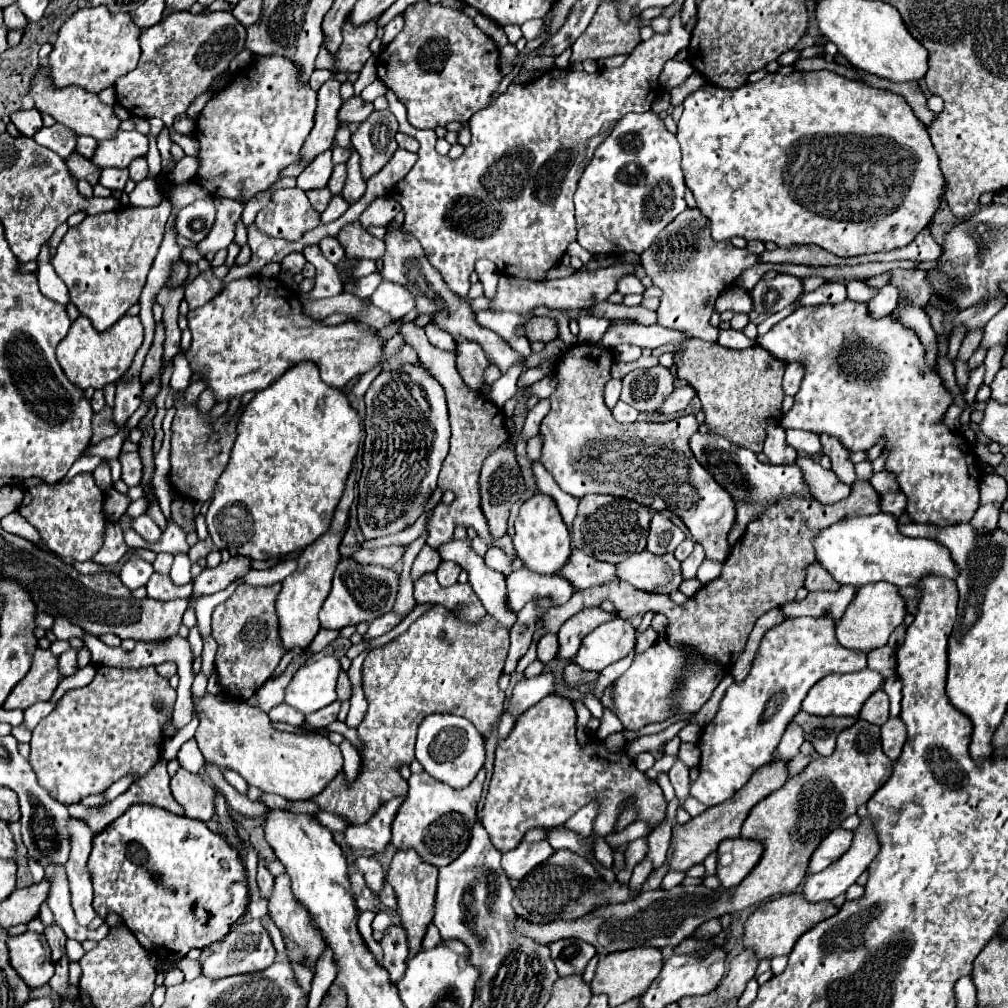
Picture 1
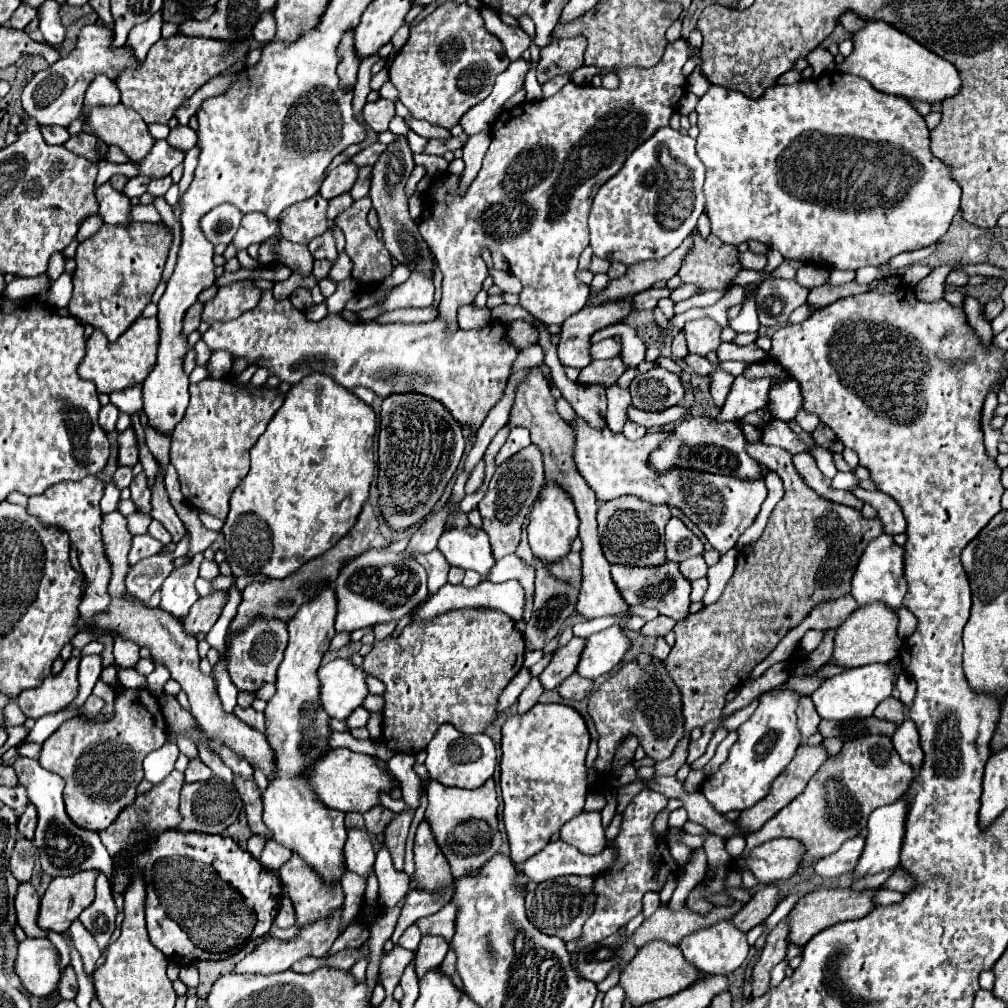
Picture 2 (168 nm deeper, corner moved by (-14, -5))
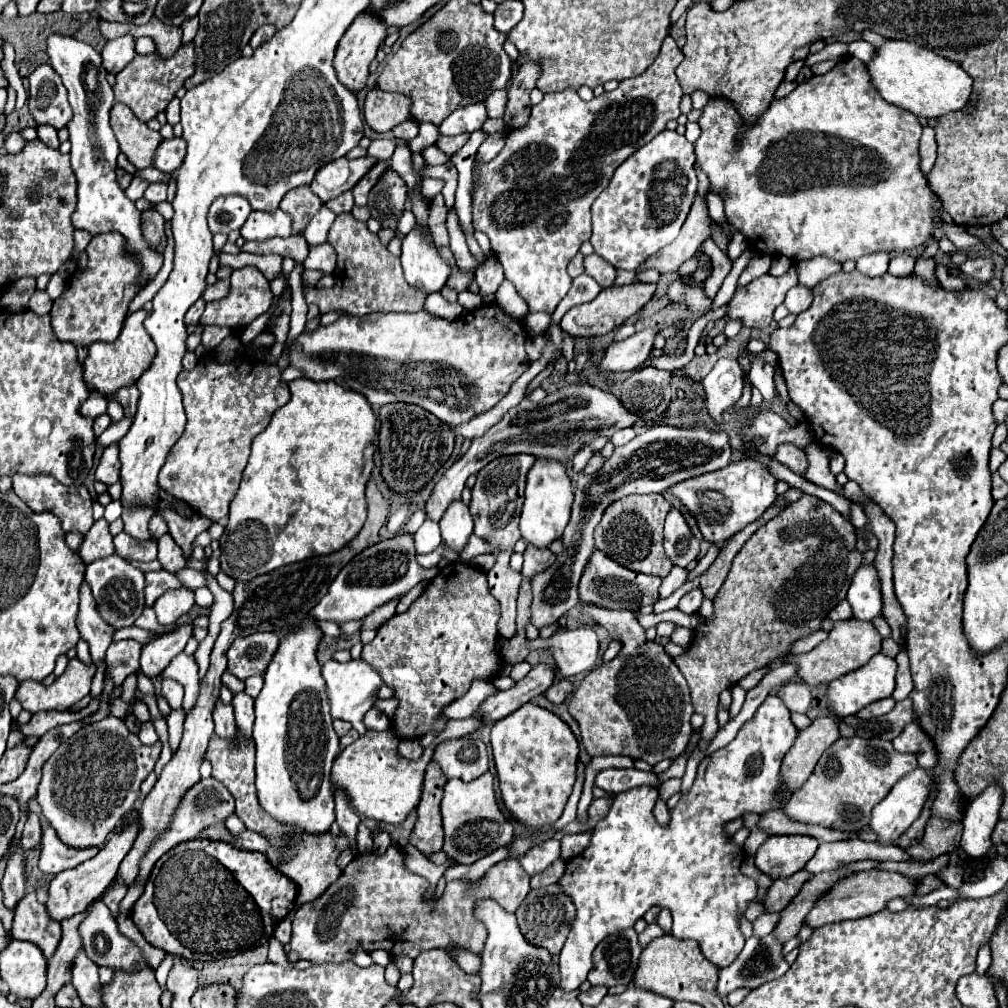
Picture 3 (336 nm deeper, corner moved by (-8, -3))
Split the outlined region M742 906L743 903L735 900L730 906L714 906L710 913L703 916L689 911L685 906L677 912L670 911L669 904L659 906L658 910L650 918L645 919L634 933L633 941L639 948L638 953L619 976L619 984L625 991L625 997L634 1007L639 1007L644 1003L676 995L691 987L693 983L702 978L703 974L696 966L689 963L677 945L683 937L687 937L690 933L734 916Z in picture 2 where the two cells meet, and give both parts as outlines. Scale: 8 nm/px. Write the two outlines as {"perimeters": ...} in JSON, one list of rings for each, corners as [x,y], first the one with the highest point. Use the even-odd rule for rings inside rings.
{"perimeters":[[[[735,900],[730,906],[714,906],[707,915],[697,915],[685,906],[680,911],[670,911],[669,904],[659,906],[653,915],[645,919],[636,929],[633,941],[638,948],[653,940],[678,945],[683,937],[708,927],[717,921],[732,917],[742,908],[743,903]]],[[[653,940],[639,948],[636,957],[628,963],[620,973],[619,984],[625,991],[625,997],[634,1007],[670,997],[691,987],[702,978],[698,968],[684,957],[682,950],[676,945],[670,945],[661,940]]]]}

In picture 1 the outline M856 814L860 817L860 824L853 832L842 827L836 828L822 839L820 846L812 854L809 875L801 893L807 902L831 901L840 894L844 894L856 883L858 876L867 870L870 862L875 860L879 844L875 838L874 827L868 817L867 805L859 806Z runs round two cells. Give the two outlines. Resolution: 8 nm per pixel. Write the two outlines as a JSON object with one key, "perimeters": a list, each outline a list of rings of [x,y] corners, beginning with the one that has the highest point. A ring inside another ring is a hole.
{"perimeters":[[[[867,805],[859,806],[856,814],[860,817],[860,824],[853,830],[854,838],[849,850],[842,855],[842,858],[827,866],[825,870],[821,870],[818,873],[809,873],[807,876],[808,878],[806,878],[803,887],[804,890],[801,893],[807,902],[831,901],[833,898],[840,896],[840,894],[844,894],[856,883],[858,876],[867,870],[870,862],[875,860],[879,844],[875,838],[874,827],[868,817]]],[[[836,828],[822,839],[820,846],[812,854],[809,863],[809,873],[818,873],[836,862],[849,850],[854,834],[851,830]]]]}

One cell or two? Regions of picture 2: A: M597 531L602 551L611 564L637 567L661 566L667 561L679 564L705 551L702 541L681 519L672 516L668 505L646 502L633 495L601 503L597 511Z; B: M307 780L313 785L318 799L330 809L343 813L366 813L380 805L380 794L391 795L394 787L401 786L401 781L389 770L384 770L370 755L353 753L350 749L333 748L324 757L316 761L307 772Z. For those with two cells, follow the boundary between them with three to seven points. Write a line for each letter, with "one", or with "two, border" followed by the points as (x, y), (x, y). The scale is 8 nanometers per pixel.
A: two, border (672, 516), (664, 528), (664, 552), (667, 560)
B: one

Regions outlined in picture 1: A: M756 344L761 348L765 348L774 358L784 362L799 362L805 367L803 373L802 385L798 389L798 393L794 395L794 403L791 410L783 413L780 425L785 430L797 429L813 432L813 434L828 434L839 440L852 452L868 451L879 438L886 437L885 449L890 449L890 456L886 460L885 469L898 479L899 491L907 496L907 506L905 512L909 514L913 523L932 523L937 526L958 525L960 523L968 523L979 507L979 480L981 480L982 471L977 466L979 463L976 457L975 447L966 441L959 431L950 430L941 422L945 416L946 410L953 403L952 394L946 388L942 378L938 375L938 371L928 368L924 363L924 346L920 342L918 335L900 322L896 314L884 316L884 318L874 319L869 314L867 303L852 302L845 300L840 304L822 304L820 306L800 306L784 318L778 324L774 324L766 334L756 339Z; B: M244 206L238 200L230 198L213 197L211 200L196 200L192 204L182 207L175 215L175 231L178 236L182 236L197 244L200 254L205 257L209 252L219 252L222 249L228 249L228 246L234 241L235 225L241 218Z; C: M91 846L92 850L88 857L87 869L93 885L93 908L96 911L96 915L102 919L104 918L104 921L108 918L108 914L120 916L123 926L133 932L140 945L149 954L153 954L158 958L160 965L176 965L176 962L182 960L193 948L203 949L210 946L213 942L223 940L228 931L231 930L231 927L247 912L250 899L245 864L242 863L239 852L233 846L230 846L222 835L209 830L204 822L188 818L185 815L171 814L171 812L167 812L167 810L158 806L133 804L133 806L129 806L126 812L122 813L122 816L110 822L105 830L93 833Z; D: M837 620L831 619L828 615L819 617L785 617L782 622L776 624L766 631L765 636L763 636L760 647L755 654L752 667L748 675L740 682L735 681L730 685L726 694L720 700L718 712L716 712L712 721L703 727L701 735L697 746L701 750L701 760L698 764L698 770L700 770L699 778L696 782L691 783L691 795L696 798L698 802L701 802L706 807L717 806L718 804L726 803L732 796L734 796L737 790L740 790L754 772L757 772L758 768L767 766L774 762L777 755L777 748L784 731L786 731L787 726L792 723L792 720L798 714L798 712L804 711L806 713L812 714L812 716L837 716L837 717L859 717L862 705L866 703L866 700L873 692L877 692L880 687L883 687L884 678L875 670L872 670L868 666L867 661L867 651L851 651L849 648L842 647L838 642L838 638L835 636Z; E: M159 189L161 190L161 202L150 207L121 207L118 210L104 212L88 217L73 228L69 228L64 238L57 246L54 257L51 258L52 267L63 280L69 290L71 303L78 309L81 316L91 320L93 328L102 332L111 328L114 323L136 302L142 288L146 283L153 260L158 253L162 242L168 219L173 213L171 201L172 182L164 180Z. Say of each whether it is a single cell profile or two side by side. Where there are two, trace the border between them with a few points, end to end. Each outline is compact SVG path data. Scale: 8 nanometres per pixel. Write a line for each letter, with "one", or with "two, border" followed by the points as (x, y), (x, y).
A: one
B: two, border (213, 199), (213, 206), (216, 211), (212, 227), (197, 244)
C: one
D: two, border (868, 667), (852, 672), (833, 672), (822, 677), (801, 701), (801, 710)
E: one

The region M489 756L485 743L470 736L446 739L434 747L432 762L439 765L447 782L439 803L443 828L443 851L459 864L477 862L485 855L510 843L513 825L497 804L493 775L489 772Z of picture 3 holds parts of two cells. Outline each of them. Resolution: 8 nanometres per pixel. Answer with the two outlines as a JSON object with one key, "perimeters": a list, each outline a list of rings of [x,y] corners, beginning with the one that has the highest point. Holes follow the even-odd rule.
{"perimeters":[[[[470,736],[446,739],[434,747],[432,762],[439,765],[446,780],[474,781],[489,772],[489,756],[485,743]]],[[[490,772],[480,775],[474,781],[465,782],[449,779],[443,784],[443,794],[439,803],[443,828],[443,851],[459,864],[477,862],[485,855],[510,843],[513,825],[508,821],[497,804],[493,775]]]]}

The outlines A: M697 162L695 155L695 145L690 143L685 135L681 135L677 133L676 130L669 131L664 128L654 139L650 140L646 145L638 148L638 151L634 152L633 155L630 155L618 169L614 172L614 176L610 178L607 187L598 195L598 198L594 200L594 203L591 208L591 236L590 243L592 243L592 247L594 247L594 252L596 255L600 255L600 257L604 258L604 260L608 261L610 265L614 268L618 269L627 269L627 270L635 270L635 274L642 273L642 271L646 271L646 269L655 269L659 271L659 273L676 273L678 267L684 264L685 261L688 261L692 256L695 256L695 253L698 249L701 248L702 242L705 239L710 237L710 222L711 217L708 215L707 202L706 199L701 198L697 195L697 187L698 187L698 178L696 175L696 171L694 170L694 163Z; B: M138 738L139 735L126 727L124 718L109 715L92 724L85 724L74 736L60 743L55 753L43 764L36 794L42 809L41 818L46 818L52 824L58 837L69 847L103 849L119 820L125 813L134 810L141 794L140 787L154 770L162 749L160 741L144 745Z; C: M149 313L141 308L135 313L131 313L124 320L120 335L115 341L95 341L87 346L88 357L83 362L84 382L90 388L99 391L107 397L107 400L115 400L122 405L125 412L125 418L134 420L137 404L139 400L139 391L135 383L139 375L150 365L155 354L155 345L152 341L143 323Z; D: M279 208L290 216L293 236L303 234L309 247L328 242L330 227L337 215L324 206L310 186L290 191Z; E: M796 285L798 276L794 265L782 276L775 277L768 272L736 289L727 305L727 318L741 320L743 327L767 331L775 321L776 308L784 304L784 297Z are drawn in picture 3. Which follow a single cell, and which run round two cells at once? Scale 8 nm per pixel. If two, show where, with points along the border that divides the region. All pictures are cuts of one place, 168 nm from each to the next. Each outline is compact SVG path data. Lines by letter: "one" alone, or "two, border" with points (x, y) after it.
A: two, border (697, 195), (674, 240), (654, 252), (634, 269)
B: one
C: two, border (134, 385), (121, 386), (113, 394), (106, 396)
D: two, border (323, 206), (309, 221), (302, 231), (303, 233)
E: one

